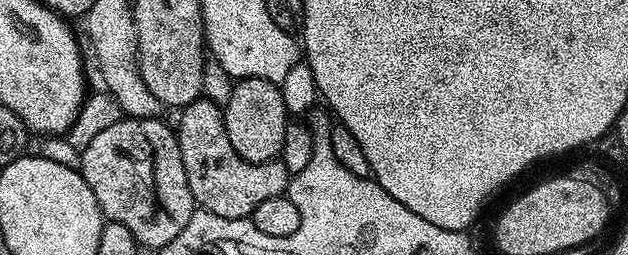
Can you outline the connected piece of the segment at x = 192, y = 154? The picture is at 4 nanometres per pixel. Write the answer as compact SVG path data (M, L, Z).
M202 96L184 107L180 114L181 119L175 122L179 156L183 156L183 172L187 172L191 196L200 209L211 212L214 218L247 218L263 200L288 191L291 170L281 160L248 162L231 148L225 116L218 103L216 106L208 96Z

